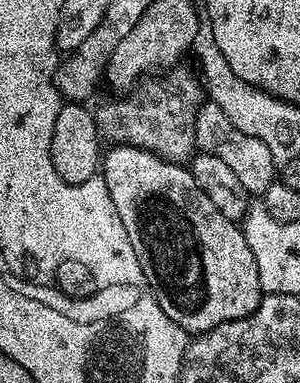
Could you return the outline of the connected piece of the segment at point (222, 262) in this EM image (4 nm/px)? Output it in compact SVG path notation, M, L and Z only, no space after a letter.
M112 145L109 150L102 157L102 176L114 199L114 207L118 207L126 235L130 235L130 247L134 247L134 255L138 255L138 263L142 263L142 271L162 311L189 335L209 333L222 323L253 313L262 296L254 251L246 243L243 228L226 219L210 203L206 191L198 187L191 168L175 161L163 161L158 155L133 145Z

